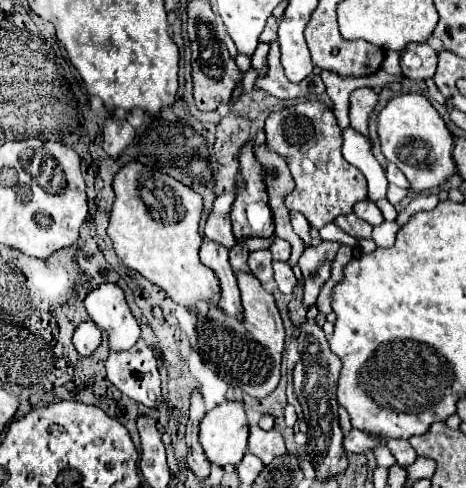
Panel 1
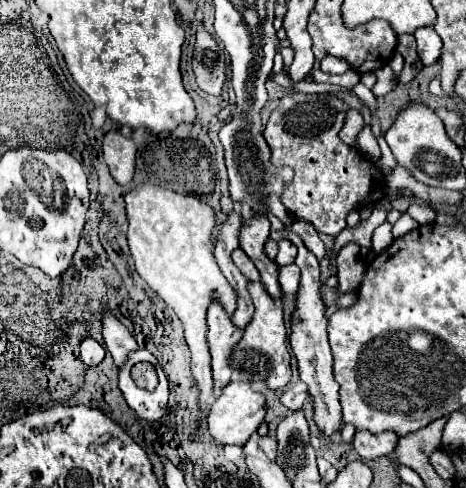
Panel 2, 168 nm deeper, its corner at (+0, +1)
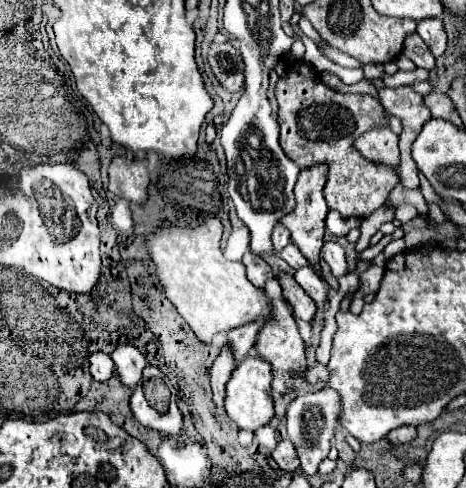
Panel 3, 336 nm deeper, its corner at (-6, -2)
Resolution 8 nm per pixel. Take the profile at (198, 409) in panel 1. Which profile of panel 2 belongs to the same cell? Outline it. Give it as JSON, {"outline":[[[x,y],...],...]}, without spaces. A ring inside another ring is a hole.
{"outline":[[[150,183],[130,191],[126,197],[126,215],[130,221],[128,245],[136,263],[138,275],[156,291],[178,315],[186,331],[186,343],[192,353],[192,375],[200,389],[202,405],[212,393],[210,353],[206,343],[206,311],[212,303],[220,303],[228,315],[236,309],[236,293],[220,271],[212,253],[212,233],[216,213],[210,205],[192,195],[174,193]]]}

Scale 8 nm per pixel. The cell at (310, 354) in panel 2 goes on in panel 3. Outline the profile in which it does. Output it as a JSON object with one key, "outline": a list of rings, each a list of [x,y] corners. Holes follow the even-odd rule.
{"outline":[[[314,166],[314,168],[302,170],[300,172],[300,178],[298,178],[298,184],[294,188],[294,194],[296,194],[296,210],[280,220],[280,224],[284,228],[288,228],[288,232],[292,236],[292,244],[296,244],[298,250],[304,252],[308,264],[318,274],[322,274],[322,268],[320,268],[320,252],[322,252],[322,246],[324,246],[324,218],[328,214],[328,206],[326,206],[326,200],[324,200],[324,194],[322,194],[324,182],[326,182],[326,166]]]}

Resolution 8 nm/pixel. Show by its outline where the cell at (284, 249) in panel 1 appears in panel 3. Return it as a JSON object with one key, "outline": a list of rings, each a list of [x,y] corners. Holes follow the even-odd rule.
{"outline":[[[288,244],[288,246],[280,252],[280,258],[282,258],[284,262],[288,262],[288,266],[292,266],[294,270],[306,266],[306,258],[302,256],[302,252],[300,252],[294,244]]]}

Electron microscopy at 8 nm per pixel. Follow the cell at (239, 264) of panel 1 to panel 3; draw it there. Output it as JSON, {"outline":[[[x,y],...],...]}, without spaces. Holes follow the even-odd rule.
{"outline":[[[246,252],[244,258],[242,258],[242,262],[244,262],[244,266],[246,266],[248,280],[250,280],[256,288],[264,288],[264,284],[266,284],[270,278],[274,278],[272,268],[270,268],[262,258],[258,258],[256,254]]]}

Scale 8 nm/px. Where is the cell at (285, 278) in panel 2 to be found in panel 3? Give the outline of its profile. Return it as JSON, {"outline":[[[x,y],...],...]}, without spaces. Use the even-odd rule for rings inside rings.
{"outline":[[[304,266],[300,270],[296,270],[294,280],[302,286],[302,290],[316,302],[318,308],[322,308],[328,302],[328,284],[310,268]]]}

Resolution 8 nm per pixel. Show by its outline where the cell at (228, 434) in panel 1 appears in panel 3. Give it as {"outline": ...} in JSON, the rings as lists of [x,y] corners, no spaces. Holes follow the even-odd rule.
{"outline":[[[250,356],[242,364],[236,366],[232,372],[230,382],[226,384],[226,400],[224,400],[224,410],[228,418],[240,428],[248,432],[256,432],[258,428],[266,426],[274,418],[274,406],[272,406],[272,396],[270,396],[270,364],[262,360],[260,356]]]}

